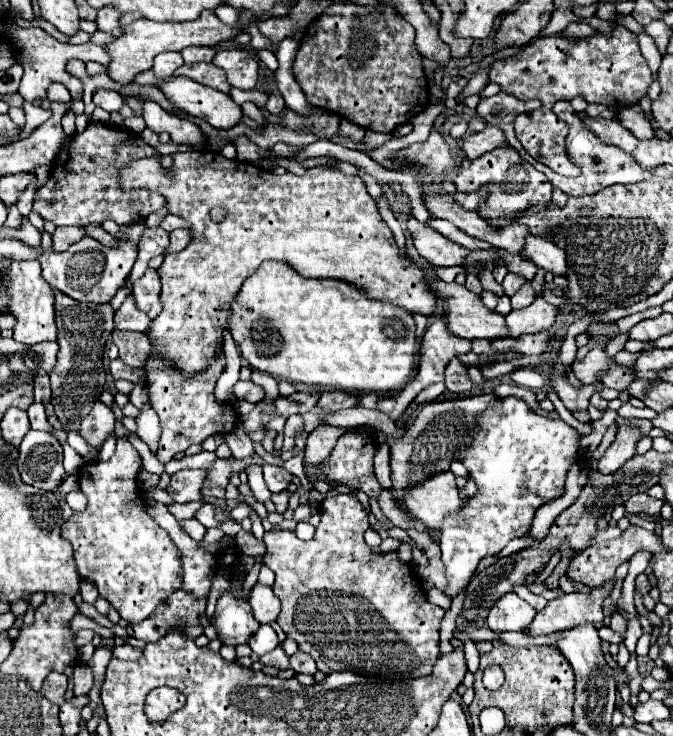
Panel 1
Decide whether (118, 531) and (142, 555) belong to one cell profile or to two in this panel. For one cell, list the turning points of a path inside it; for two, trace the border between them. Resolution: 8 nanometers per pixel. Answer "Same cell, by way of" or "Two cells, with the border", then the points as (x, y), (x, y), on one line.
Same cell, by way of (126, 551)

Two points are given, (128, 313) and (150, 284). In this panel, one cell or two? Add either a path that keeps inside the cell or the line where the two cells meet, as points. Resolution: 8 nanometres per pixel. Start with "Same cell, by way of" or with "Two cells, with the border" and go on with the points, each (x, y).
Two cells, with the border (132, 294), (134, 296), (135, 302), (137, 303), (137, 306), (143, 312), (146, 312), (147, 316), (149, 316), (149, 318), (152, 321)

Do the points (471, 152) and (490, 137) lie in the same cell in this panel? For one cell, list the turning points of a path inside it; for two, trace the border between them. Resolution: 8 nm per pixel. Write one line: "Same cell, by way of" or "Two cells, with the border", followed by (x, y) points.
Same cell, by way of (478, 146)

